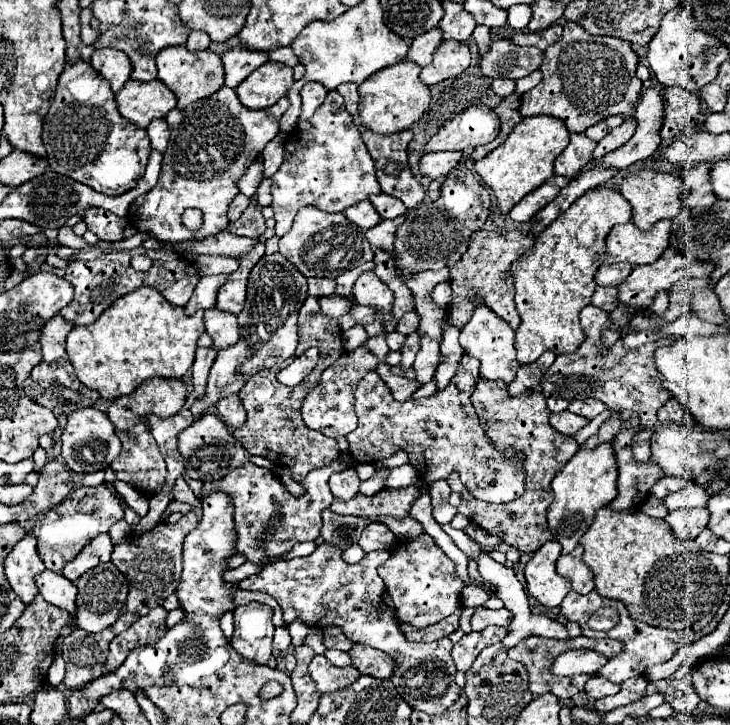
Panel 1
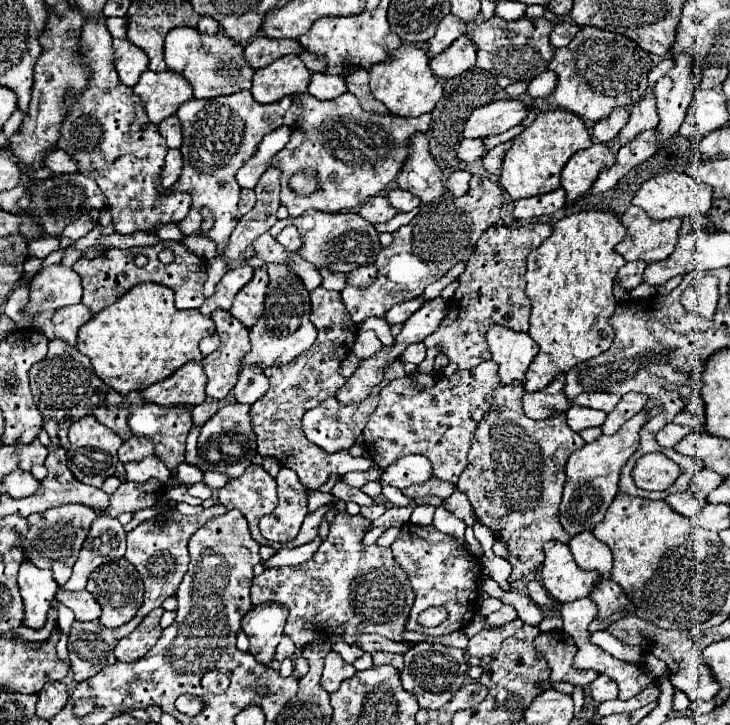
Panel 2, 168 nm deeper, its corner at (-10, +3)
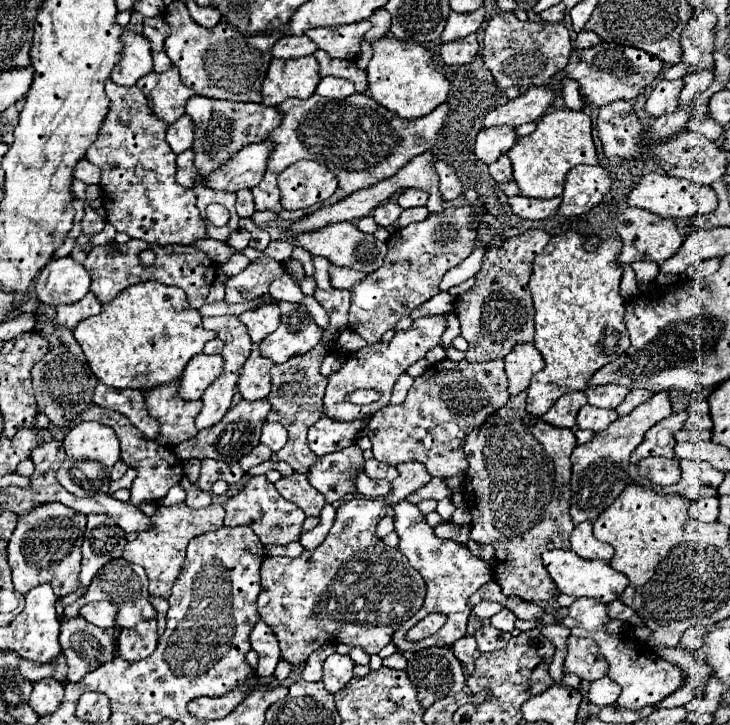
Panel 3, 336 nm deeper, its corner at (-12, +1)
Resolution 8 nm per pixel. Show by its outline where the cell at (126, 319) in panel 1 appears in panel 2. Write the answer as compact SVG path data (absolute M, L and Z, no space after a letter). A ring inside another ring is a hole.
M138 284L138 286L130 288L122 298L118 298L112 306L94 314L94 318L88 320L78 330L76 346L84 356L90 358L96 376L108 388L126 396L132 390L146 390L148 386L168 378L170 374L174 374L180 366L184 366L190 360L200 362L204 356L198 350L198 342L204 336L212 336L214 332L216 332L216 326L210 316L204 316L198 310L178 310L174 306L174 290L168 290L168 286Z

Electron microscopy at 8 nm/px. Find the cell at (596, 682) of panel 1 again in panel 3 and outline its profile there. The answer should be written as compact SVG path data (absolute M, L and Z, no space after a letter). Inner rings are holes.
M604 676L604 678L594 680L594 682L590 684L588 698L590 698L592 704L610 706L610 704L616 704L618 694L620 694L620 686L618 686L616 682L612 682L608 676Z

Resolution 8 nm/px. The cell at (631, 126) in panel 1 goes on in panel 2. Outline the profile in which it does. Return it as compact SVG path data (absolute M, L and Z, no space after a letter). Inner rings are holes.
M648 92L642 100L638 100L634 104L634 110L630 112L630 120L622 128L618 140L620 140L620 144L626 144L642 130L650 130L654 126L658 126L658 108L654 102L654 92Z

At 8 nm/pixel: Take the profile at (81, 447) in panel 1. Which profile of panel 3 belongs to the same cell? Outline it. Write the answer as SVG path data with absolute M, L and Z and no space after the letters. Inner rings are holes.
M78 422L64 436L66 460L60 466L60 484L74 496L96 496L110 488L110 472L114 462L120 458L120 442L112 428L98 422Z

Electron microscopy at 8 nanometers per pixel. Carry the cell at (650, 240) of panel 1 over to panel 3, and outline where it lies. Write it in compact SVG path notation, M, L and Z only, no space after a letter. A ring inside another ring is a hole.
M628 208L618 218L616 232L624 242L622 252L618 254L620 264L630 264L630 262L636 262L636 260L650 260L650 262L662 264L664 260L674 256L678 252L678 248L682 246L682 236L678 234L676 222L672 218L652 216L650 212L644 212L642 208Z

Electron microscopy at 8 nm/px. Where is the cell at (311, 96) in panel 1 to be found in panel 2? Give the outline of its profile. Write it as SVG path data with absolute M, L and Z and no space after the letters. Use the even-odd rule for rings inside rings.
M312 74L308 92L318 100L334 100L342 92L348 92L344 78L330 76L330 74Z

